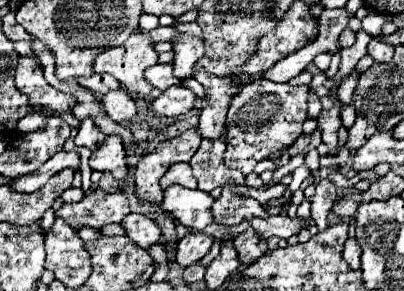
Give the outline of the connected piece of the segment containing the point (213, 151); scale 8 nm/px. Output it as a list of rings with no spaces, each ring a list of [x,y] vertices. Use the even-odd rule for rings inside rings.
[[[224,139],[202,141],[200,149],[190,159],[190,167],[194,171],[194,177],[198,179],[198,189],[210,193],[214,187],[222,187],[226,181],[246,185],[246,177],[242,175],[242,171],[226,169],[223,159],[225,149]]]

